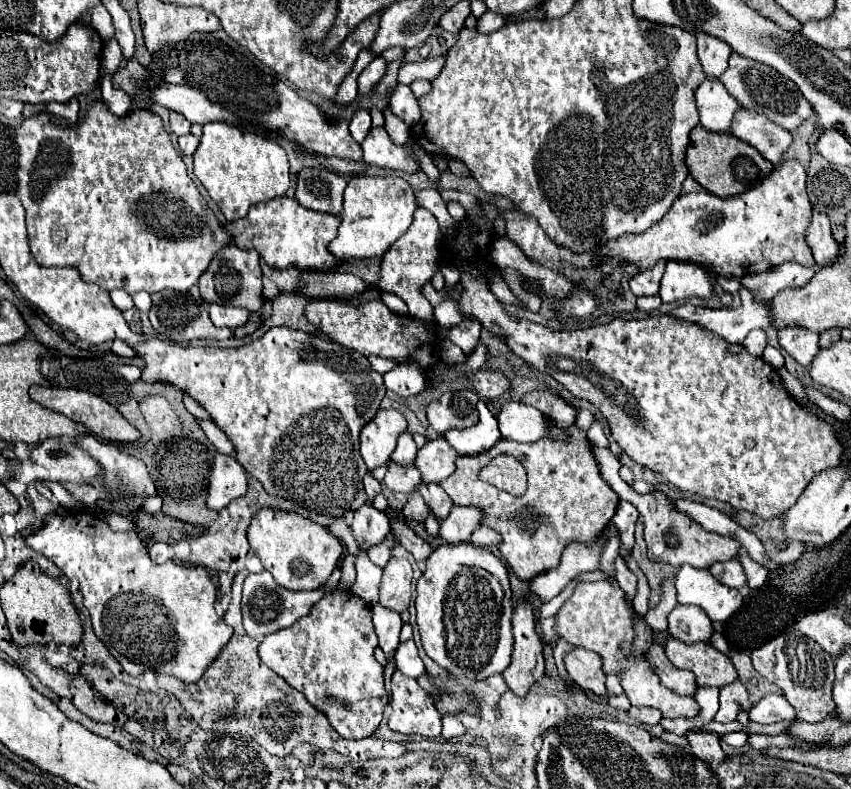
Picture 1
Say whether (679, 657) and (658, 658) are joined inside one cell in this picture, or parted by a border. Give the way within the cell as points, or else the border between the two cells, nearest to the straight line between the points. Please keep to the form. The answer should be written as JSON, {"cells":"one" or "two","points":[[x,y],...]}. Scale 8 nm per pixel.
{"cells":"two","points":[[664,647],[666,657],[668,657],[670,663],[672,663],[672,665],[675,668],[693,671],[697,679],[697,684],[699,686]]}

